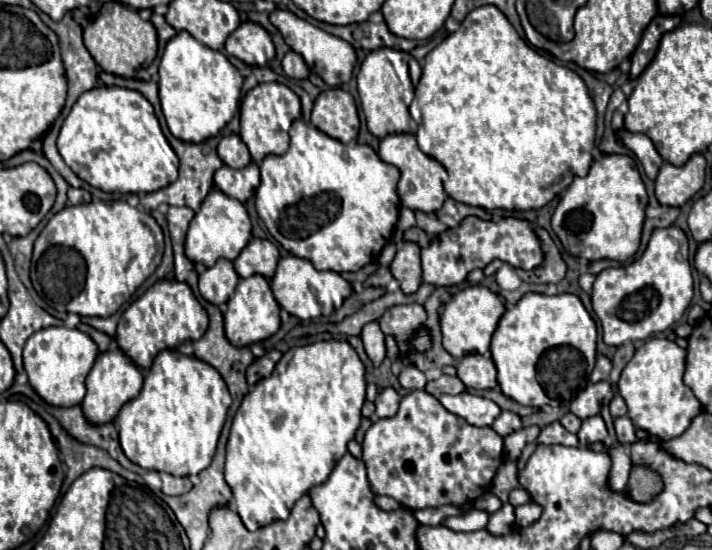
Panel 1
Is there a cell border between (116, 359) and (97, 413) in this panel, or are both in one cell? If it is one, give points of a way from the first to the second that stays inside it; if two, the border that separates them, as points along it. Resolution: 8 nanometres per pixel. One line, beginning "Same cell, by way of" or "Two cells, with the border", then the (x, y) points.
Same cell, by way of (116, 369), (99, 406)

